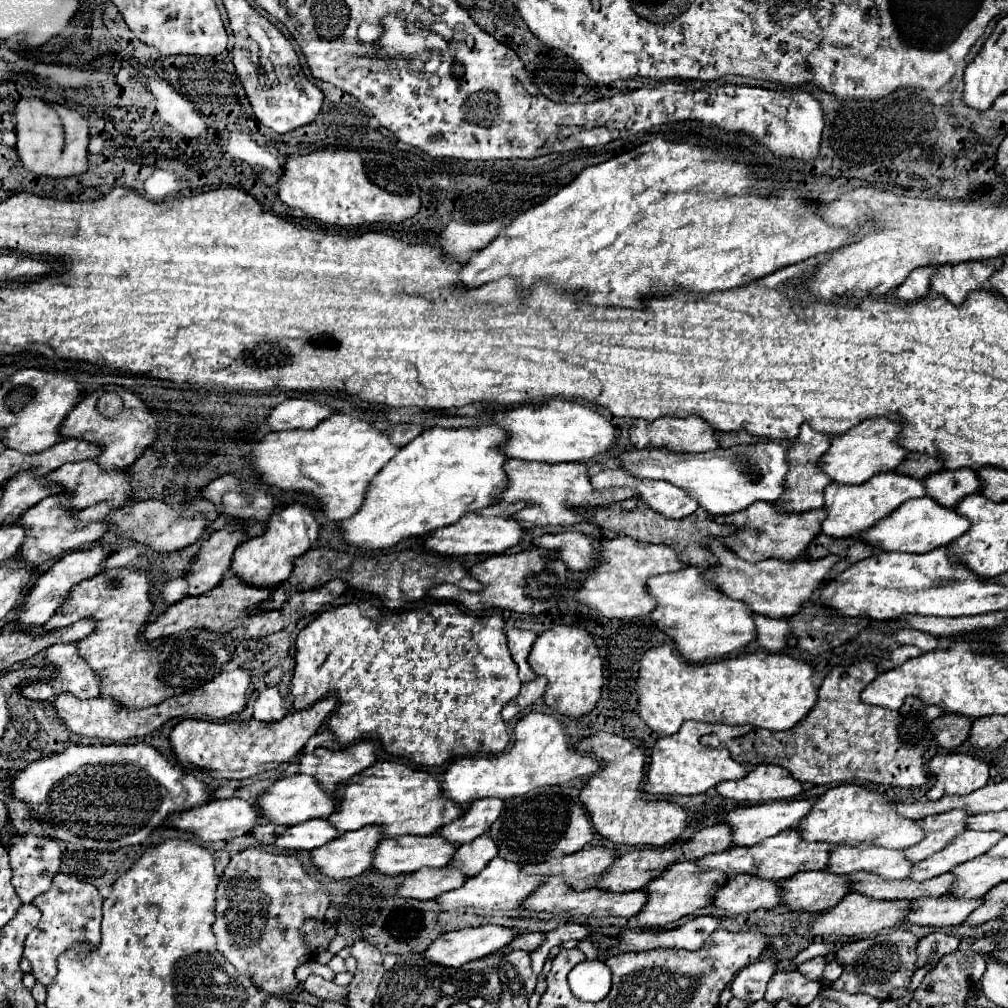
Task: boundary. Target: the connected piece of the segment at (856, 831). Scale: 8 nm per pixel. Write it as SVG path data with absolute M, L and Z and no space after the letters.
M843 784L819 796L811 808L811 814L799 822L797 830L807 842L831 842L843 846L889 846L893 850L915 846L923 838L919 824L915 820L899 816L887 796L871 792L857 784Z

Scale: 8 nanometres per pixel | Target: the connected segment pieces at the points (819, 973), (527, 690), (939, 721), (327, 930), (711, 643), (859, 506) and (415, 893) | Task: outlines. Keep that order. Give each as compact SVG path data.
M817 956L809 962L803 962L797 970L807 976L809 980L815 980L815 982L821 982L823 980L823 968L825 968L825 958L823 956Z
M537 676L533 682L523 684L519 696L517 696L513 702L509 702L509 706L507 706L507 712L511 712L511 718L515 718L515 716L517 716L519 712L523 712L527 706L533 706L535 700L543 696L545 684L547 684L547 680L545 680L543 676Z
M943 714L943 716L935 718L935 722L931 724L931 732L941 748L951 750L967 740L971 724L973 724L973 720L967 720L965 716Z
M305 920L301 926L301 934L305 936L305 944L313 954L323 952L329 942L335 938L335 926L327 920Z
M687 566L673 574L651 576L647 580L647 590L657 602L651 612L651 620L661 632L675 640L679 654L687 662L699 664L723 658L729 652L743 650L757 636L751 610L743 602L719 594L713 584L707 584L705 572L699 568Z
M883 472L873 476L869 482L863 482L859 486L849 486L849 484L837 484L831 482L825 488L825 508L827 508L827 518L823 520L823 534L833 536L833 538L849 538L849 536L859 536L863 530L871 528L877 520L889 516L893 510L897 510L903 502L911 498L921 498L925 496L925 486L917 478L905 476L905 474L895 474L895 472Z
M423 868L417 870L399 884L397 896L413 898L413 900L433 900L443 892L455 890L463 886L467 878L459 870L451 868Z

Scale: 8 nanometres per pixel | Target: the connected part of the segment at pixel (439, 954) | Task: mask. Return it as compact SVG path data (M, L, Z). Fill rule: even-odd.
M503 926L461 928L439 936L423 956L437 966L459 968L471 960L503 950L519 932Z

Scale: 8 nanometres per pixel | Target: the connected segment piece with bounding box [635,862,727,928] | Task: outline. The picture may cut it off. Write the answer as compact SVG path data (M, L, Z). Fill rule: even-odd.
M677 862L673 866L667 866L667 870L657 876L653 882L645 886L647 892L647 904L641 908L641 912L635 916L639 928L665 928L673 924L675 920L693 914L695 910L707 906L719 886L727 882L727 876L719 870L707 870L699 872L695 862Z

